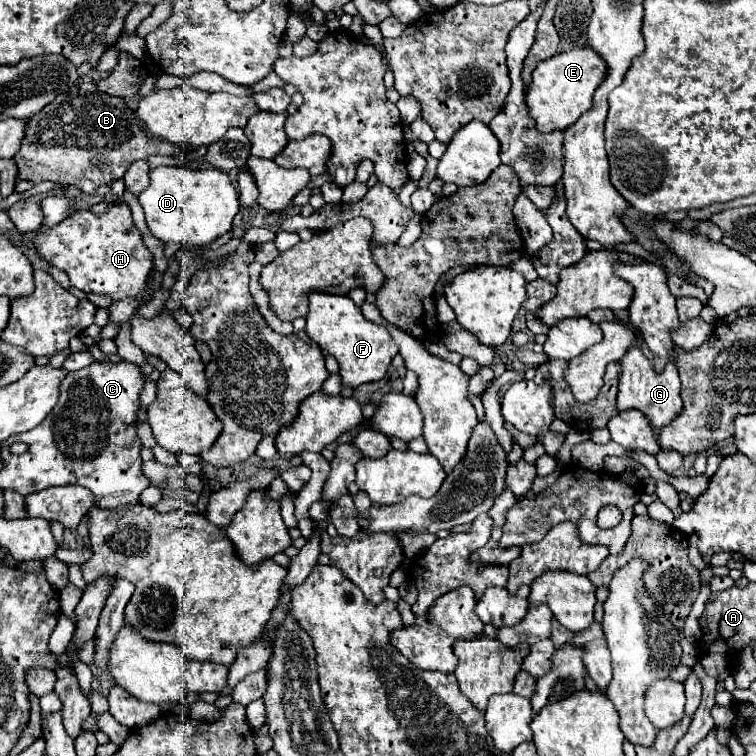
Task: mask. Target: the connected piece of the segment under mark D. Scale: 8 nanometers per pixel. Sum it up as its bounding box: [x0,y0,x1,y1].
[138,166,240,246]

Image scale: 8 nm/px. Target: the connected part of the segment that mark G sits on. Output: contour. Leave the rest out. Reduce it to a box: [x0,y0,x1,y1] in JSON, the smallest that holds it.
[616,348,682,436]

